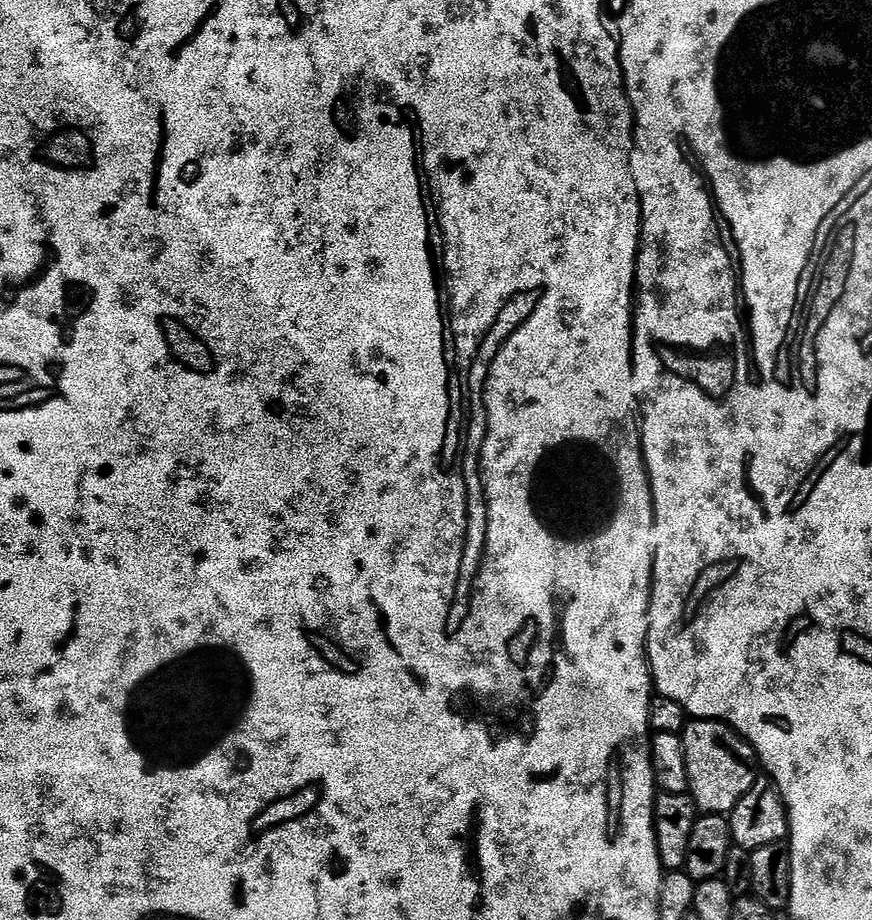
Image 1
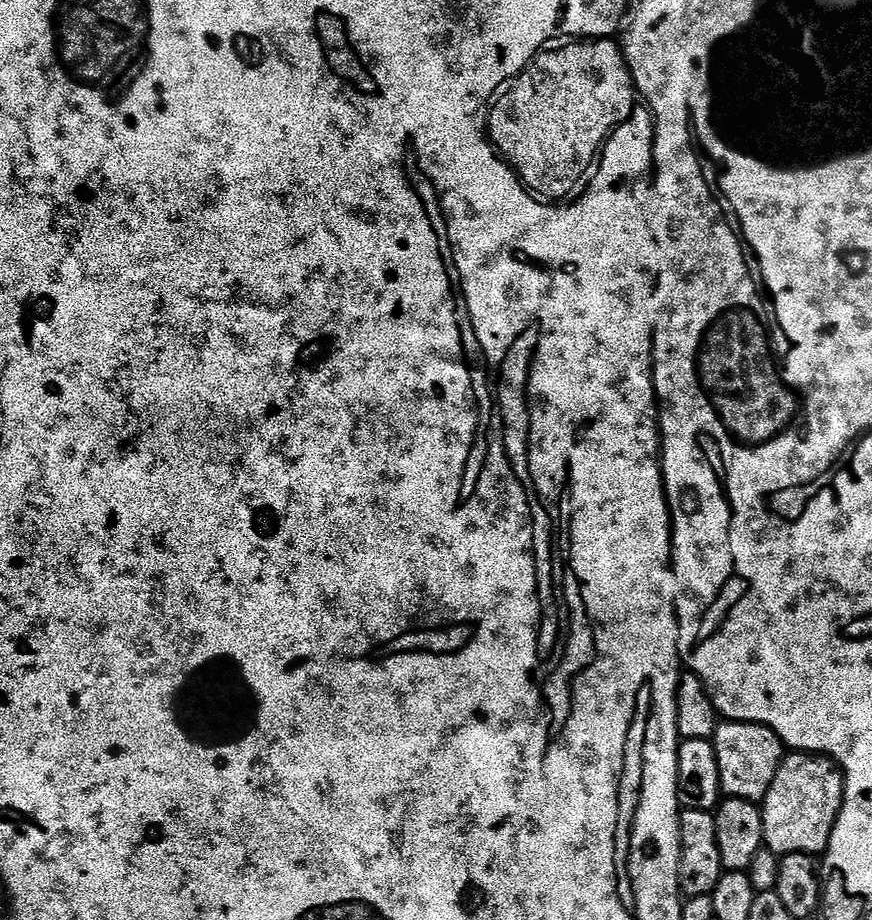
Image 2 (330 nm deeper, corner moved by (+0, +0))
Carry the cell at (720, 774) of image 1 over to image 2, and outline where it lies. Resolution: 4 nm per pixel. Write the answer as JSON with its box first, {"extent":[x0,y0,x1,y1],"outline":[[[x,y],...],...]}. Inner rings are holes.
{"extent":[711,720,786,805],"outline":[[[741,720],[721,722],[716,728],[716,735],[711,739],[714,750],[718,754],[718,774],[720,775],[720,791],[725,797],[733,800],[749,800],[759,805],[770,790],[770,782],[774,782],[774,774],[778,774],[778,766],[784,761],[786,745],[778,738],[774,730],[761,724],[747,724]]]}

